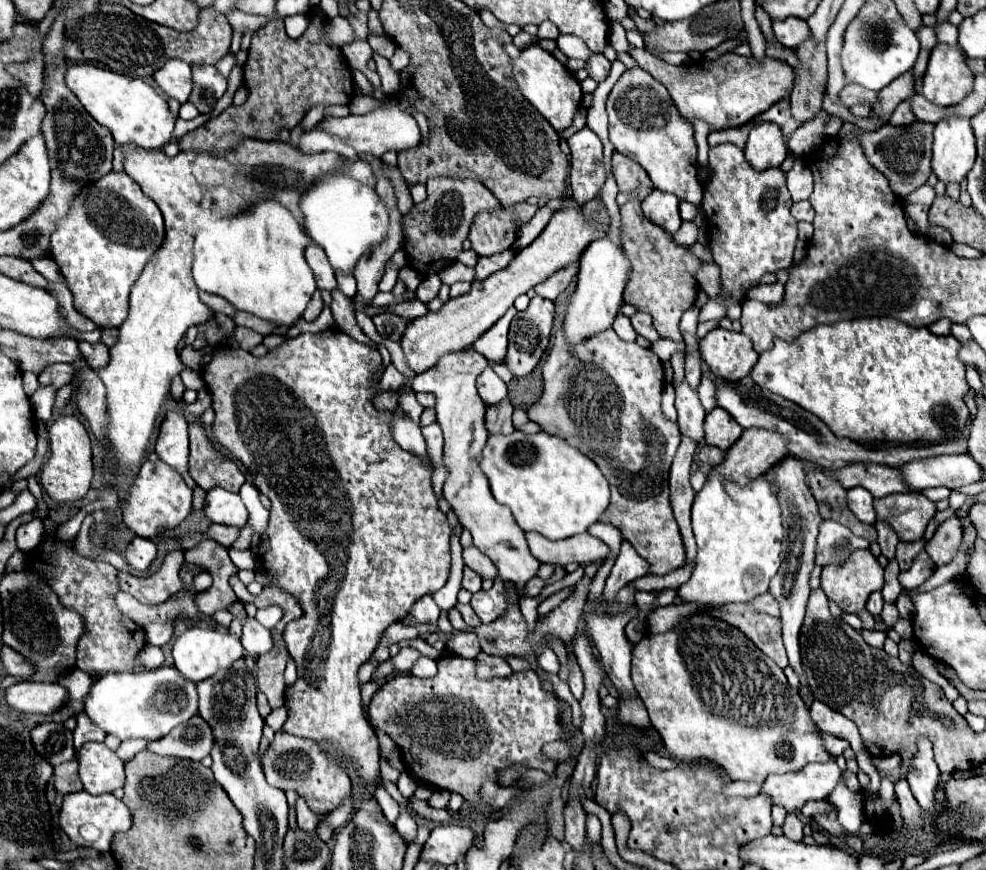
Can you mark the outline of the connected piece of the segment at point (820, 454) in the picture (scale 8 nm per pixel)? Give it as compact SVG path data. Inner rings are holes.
M751 377L735 381L735 383L717 385L715 399L717 399L717 405L723 407L725 411L729 411L741 427L745 427L745 429L763 427L763 429L779 431L781 435L785 435L789 439L787 447L789 447L791 455L797 455L805 461L819 463L821 467L831 469L831 471L837 471L837 469L851 465L851 463L877 463L877 465L887 465L887 467L899 469L913 459L927 459L927 457L937 457L937 455L947 455L947 453L969 453L967 439L957 439L957 441L939 443L939 445L925 445L925 447L885 447L885 449L863 447L861 443L857 443L853 439L837 437L819 417L805 411L803 407L783 399L781 395L759 389Z

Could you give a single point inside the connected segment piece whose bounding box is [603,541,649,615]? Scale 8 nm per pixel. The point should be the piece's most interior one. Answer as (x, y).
(629, 566)

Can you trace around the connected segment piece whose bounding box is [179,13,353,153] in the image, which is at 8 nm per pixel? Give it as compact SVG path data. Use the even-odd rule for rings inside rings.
M311 13L309 15L309 27L307 31L299 37L299 39L291 39L285 33L283 23L277 21L269 21L265 27L261 27L251 41L249 47L249 59L243 67L243 77L245 77L245 85L249 89L249 99L241 105L241 107L227 107L221 115L217 115L215 119L211 119L209 123L201 125L199 129L187 133L185 137L179 139L179 147L181 151L215 151L215 153L223 153L223 151L231 151L233 147L237 147L237 143L241 139L263 139L263 141L273 141L277 139L277 133L281 127L293 129L295 125L299 125L299 121L307 115L307 111L315 105L349 105L351 97L353 97L353 75L351 69L347 65L347 59L343 57L341 49L337 45L329 45L325 41L325 19L321 17L321 13Z

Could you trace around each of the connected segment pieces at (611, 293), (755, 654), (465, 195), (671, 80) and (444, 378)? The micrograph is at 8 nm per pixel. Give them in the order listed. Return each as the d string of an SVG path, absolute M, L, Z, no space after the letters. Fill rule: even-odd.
M609 237L593 241L579 259L579 281L577 289L569 299L567 315L565 315L565 333L571 343L579 343L589 335L595 335L603 329L609 329L619 307L623 305L623 291L629 283L631 261L627 259L621 245L613 243Z
M699 611L699 615L689 615L689 617L683 617L679 621L677 627L673 627L671 631L667 633L647 633L639 643L637 643L637 649L633 649L633 669L631 669L631 679L633 683L637 685L637 693L641 695L647 711L649 711L649 719L651 719L651 725L659 731L667 751L681 759L681 761L695 761L695 759L709 759L713 763L717 763L731 781L757 781L757 783L763 783L767 779L767 775L771 773L787 773L787 771L797 771L801 767L805 767L807 763L813 763L813 761L819 761L819 763L825 763L829 761L829 753L821 747L821 737L819 733L815 731L813 723L811 723L811 717L809 717L809 711L807 707L803 705L799 693L795 693L789 683L787 683L787 677L785 673L773 663L773 659L769 659L761 649L755 647L755 643L743 635L737 627L733 627L731 623L723 621L723 619L717 619L713 615L709 615L707 611ZM765 701L777 701L777 703L783 703L783 705L777 705L777 707L785 707L787 703L787 711L785 713L777 713L777 719L765 719Z
M433 177L425 185L427 201L415 205L413 211L403 217L403 235L405 251L409 255L409 267L419 271L421 275L439 273L443 267L455 261L463 241L467 239L473 217L479 211L491 211L499 205L499 201L477 179Z
M629 45L629 55L637 61L641 69L645 69L653 79L667 87L683 119L701 119L713 131L743 127L751 123L757 115L765 113L773 103L783 99L793 87L793 69L787 63L769 57L763 57L759 61L755 57L723 53L715 61L697 61L677 67L633 45Z
M459 351L453 355L445 355L433 371L427 371L425 375L417 375L411 381L413 389L431 391L437 397L437 423L443 429L445 435L445 467L449 469L449 477L443 485L443 495L451 503L451 509L457 513L461 525L471 531L473 545L479 547L481 553L485 553L493 565L497 567L497 577L503 581L511 581L515 585L527 585L533 577L537 577L539 561L533 559L525 533L521 527L517 527L511 511L505 505L499 505L491 491L485 475L481 475L477 461L481 457L481 451L485 447L487 429L485 429L485 403L477 395L475 379L477 375L487 367L487 359L473 351Z

